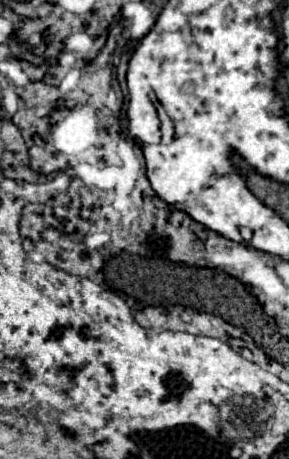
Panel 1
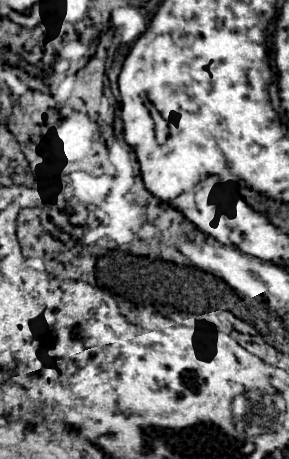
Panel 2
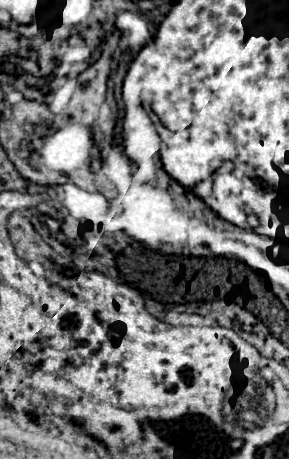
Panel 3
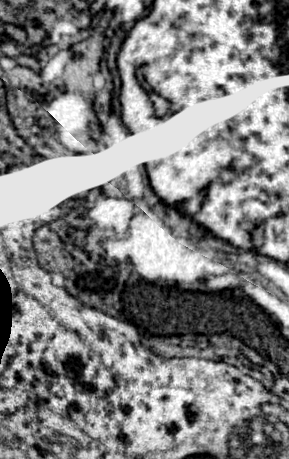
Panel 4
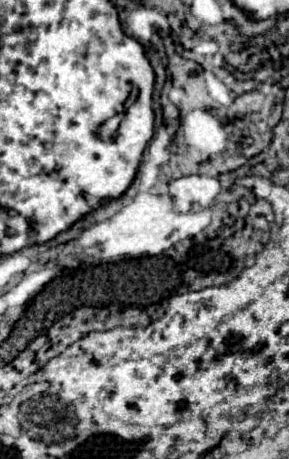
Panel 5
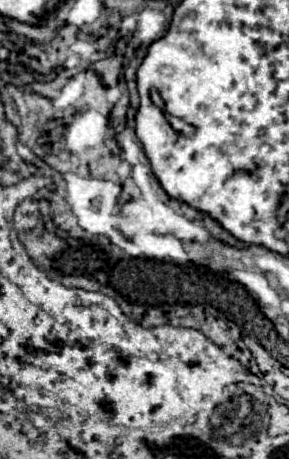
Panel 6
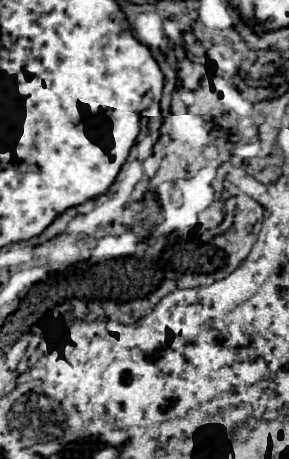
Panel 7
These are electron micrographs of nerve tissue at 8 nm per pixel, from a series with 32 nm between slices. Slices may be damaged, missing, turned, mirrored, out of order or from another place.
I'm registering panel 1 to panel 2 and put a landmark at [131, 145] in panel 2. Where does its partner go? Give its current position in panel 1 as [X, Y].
[139, 141]

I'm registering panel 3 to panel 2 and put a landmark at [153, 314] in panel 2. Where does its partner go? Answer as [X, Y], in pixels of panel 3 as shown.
[182, 312]

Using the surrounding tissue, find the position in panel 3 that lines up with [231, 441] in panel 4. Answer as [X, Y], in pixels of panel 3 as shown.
[222, 405]

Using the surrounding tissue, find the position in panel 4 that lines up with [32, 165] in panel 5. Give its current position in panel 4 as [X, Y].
[256, 163]

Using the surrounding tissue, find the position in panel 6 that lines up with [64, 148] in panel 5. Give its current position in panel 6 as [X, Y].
[224, 148]

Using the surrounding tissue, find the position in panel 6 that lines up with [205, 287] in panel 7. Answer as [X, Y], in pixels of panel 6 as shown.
[70, 290]

